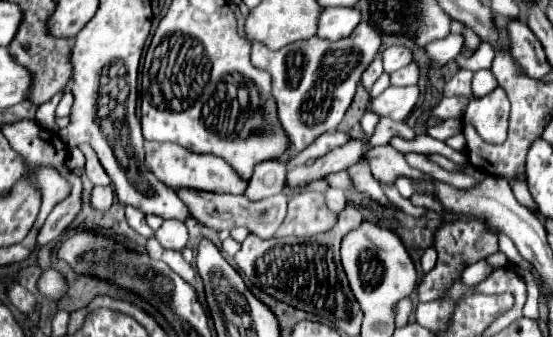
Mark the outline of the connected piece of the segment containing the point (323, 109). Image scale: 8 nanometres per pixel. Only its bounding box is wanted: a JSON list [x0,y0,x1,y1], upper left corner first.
[252,22,378,152]

